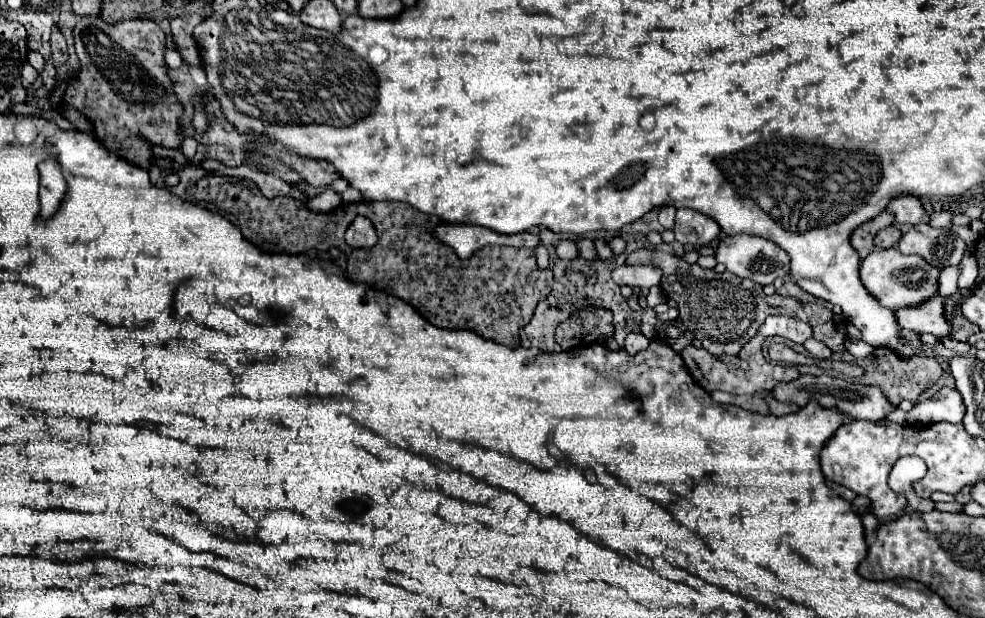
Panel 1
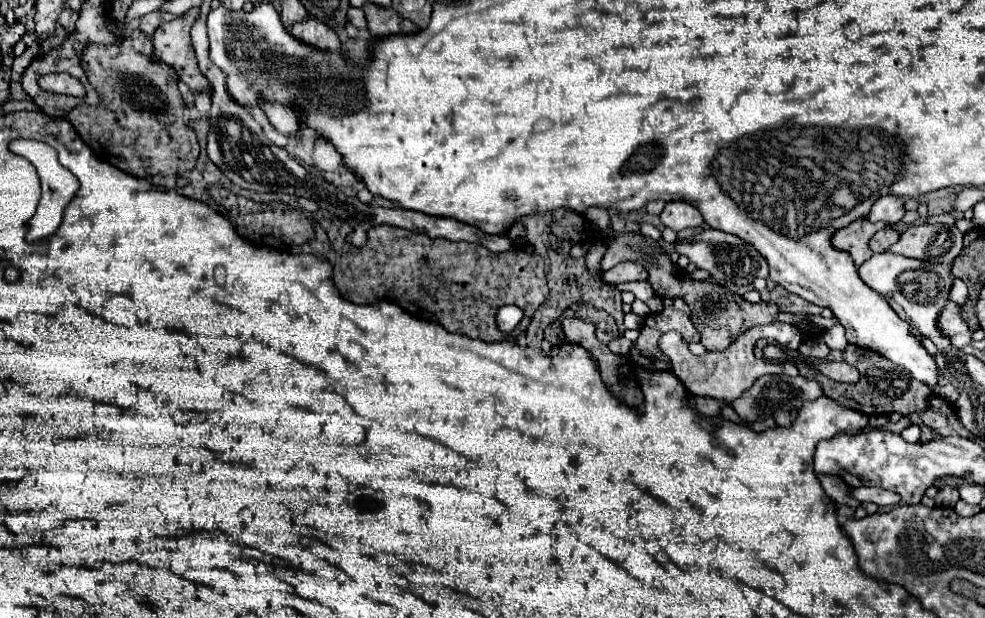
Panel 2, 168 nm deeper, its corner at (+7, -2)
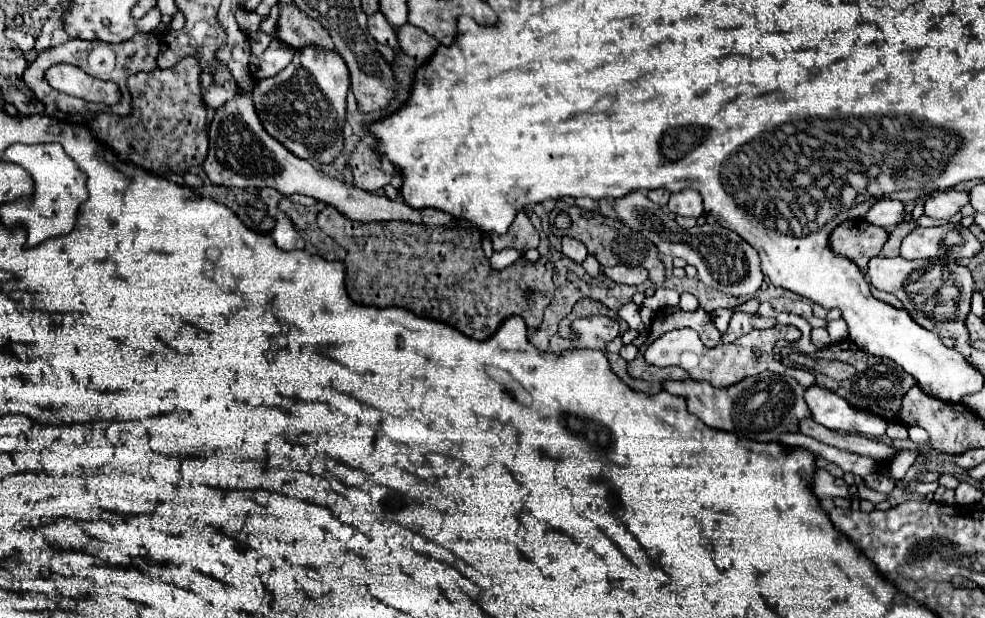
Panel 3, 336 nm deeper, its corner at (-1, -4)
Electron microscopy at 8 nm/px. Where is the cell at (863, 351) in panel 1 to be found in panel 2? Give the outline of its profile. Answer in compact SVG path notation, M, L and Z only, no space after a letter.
M835 323L833 327L829 329L823 329L821 331L821 337L823 341L829 345L829 349L839 349L843 351L847 347L847 339L845 339L845 331L843 331L843 325Z

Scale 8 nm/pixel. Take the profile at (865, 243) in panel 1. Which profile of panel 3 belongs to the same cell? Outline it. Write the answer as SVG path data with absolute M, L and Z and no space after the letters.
M849 219L831 233L829 245L835 253L851 259L865 273L869 259L881 253L887 237L883 227L871 225L865 219Z

